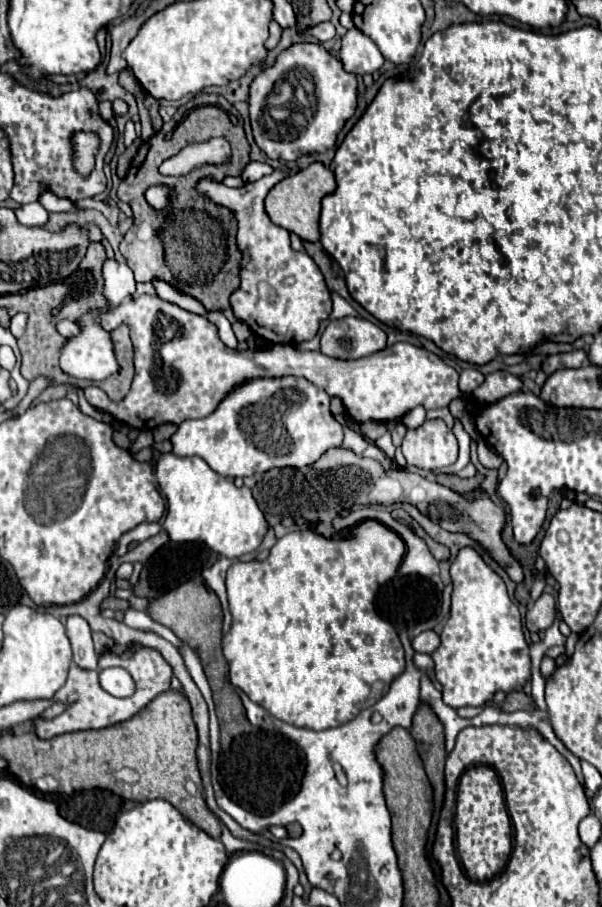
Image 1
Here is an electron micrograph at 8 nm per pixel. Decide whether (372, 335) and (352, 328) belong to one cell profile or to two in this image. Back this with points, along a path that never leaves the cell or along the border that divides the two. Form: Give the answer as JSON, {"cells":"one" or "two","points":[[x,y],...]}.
{"cells":"one","points":[[362,334]]}

